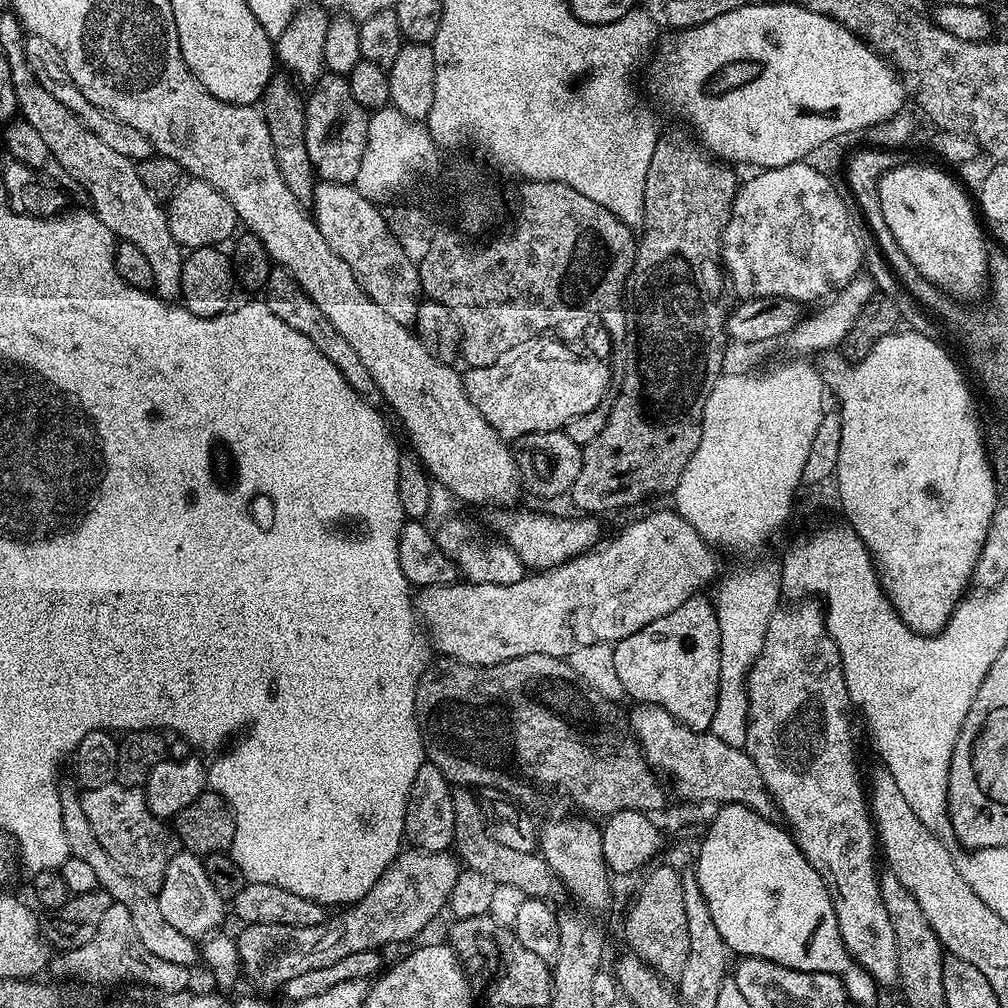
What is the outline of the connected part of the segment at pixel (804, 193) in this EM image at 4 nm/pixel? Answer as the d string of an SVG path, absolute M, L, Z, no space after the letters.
M812 162L764 168L753 175L752 184L740 196L736 216L725 236L725 255L735 277L730 288L733 293L737 292L737 297L785 296L797 302L816 300L819 296L828 298L847 286L861 271L866 258L859 254L843 204L828 186L830 176L817 176L820 168L808 163Z

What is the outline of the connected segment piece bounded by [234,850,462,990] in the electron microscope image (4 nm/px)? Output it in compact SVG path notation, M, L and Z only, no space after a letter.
M404 850L361 900L337 911L340 912L337 916L336 913L329 915L328 919L318 922L318 926L245 924L239 929L241 932L236 932L234 936L243 975L249 976L260 988L280 990L290 982L290 978L306 974L306 970L318 970L322 966L342 962L342 958L348 957L349 954L384 950L387 944L400 944L403 940L412 940L440 911L443 913L447 909L450 890L454 890L454 882L459 878L461 871L461 865L451 851Z

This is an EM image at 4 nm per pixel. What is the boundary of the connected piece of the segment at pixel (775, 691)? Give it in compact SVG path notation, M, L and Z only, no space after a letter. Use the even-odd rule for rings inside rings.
M800 598L788 603L792 604L785 603L777 607L775 614L770 618L770 626L766 630L766 642L762 642L762 654L758 654L748 675L748 729L743 749L754 762L754 766L758 766L758 774L762 774L762 782L766 782L766 790L776 803L779 815L781 817L784 815L783 823L790 829L792 838L802 850L806 862L810 862L810 866L818 870L822 882L828 887L834 914L838 918L838 930L842 934L842 942L846 946L848 955L872 975L877 985L895 985L898 981L898 954L894 946L894 929L890 926L890 914L886 914L886 906L882 906L878 867L875 866L876 856L878 860L878 837L872 822L870 800L866 795L865 785L864 788L860 785L860 772L856 769L856 748L852 745L852 699L849 698L846 690L844 671L840 666L840 651L836 649L832 635L824 624L823 607L815 599Z

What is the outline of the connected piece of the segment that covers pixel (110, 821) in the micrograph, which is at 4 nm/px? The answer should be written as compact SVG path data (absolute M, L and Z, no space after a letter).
M115 782L111 784L107 784L106 786L98 786L97 788L87 789L81 795L80 801L82 802L82 810L86 812L86 819L90 822L90 827L94 830L94 836L97 838L98 842L101 844L103 850L106 850L106 853L110 854L111 858L114 858L118 866L124 871L126 874L131 876L132 878L138 879L139 882L142 882L150 889L156 890L159 889L160 884L164 881L164 875L166 874L166 866L168 865L168 857L170 855L170 849L168 849L168 836L170 840L170 832L164 829L165 821L161 819L161 817L156 816L148 809L148 803L146 802L146 798L144 797L143 791L139 787L129 786L126 784L117 784Z

